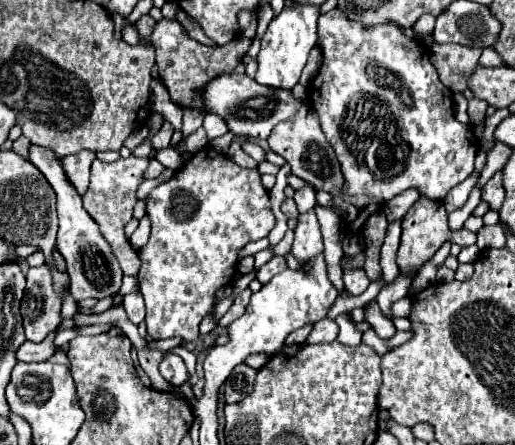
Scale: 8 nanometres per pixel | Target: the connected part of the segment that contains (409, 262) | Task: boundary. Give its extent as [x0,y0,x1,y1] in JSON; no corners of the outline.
[398,197,474,271]

